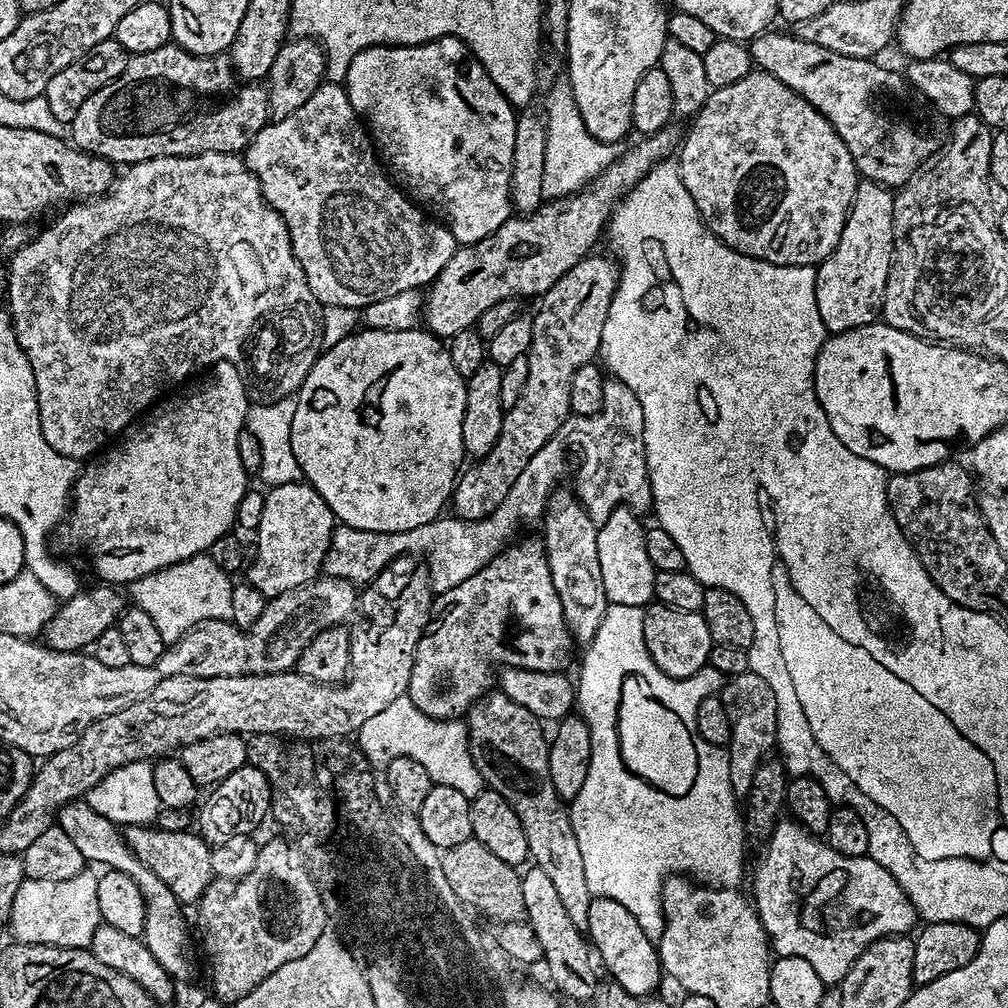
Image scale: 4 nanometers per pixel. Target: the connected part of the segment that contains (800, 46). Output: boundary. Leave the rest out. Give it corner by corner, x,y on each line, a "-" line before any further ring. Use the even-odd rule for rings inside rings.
765,30
759,36
752,37
750,51
753,65
761,72
774,74
778,82
790,86
790,90
806,98
810,106
817,108
832,123
842,142
846,142
846,150
850,150
850,158
856,163
857,173
863,179
873,180
875,184
882,184
889,190
899,190
937,155
938,149
946,140
945,129
944,132
940,129
941,121
927,107
920,108
920,93
901,73
899,76
898,73
883,68
876,64
880,62
872,58
843,56
814,42
806,42
795,34
787,36
784,32
772,31

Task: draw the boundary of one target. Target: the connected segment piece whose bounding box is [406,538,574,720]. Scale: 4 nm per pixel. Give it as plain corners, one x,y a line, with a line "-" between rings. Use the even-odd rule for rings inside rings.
543,539
509,543
504,551
486,562
466,582
439,593
432,601
432,617
424,627
418,650
414,654
414,670
410,672
407,697
435,720
463,717
468,709
493,687
495,666
564,672
572,660
574,641
562,614
562,602
554,586

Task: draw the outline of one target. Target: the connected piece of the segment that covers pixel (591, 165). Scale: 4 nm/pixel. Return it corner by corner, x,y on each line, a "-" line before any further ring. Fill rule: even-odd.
545,93
542,106
544,109
545,124
547,126
545,177
542,178
542,188
545,199
560,199
564,196
575,195
585,189
601,175
616,160
617,147
594,138
585,123
580,124
552,124
552,96
-
560,156
580,156
580,160
560,160

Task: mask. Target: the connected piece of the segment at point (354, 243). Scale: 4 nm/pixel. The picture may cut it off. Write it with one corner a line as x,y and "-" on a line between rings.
325,82
321,84
318,90
314,90
314,94
310,94
310,98
306,98
306,102
302,102
302,106
298,106
298,110
294,110
294,114
281,120
273,119
248,143
248,147
242,153
242,159
244,165
258,178
264,201
286,222
294,254
306,274
313,297
317,301
320,299
321,305
346,306
363,310
366,305
378,302
382,298
402,294
402,290
423,289
425,286
431,285
436,275
442,270
442,266
446,266
446,262
450,262
450,258
456,253
458,245
456,239
450,234
450,230
444,227
443,223
433,219
431,215
423,216
420,213
423,211
390,179
389,173
374,147
374,141
359,114
354,110
348,97
347,87
343,83

